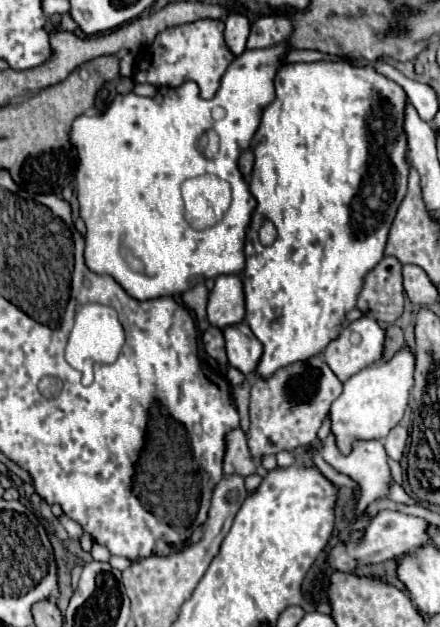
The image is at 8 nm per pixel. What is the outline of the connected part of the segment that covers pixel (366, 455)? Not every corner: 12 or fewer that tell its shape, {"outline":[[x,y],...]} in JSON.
{"outline":[[334,435],[324,459],[360,485],[356,521],[372,501],[388,495],[390,467],[380,441],[354,443],[342,455]]}

